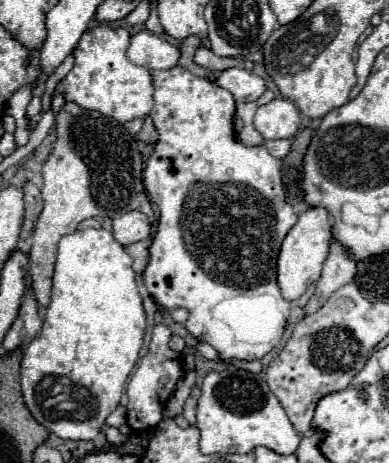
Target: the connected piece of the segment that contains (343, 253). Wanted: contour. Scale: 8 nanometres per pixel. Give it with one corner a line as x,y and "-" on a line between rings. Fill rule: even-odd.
333,240
329,256
323,264
323,274
315,286
315,294
311,296
311,300
305,306
305,314
321,308
321,304
325,304
325,300
337,288
349,284
355,278
355,272
357,272
357,260
349,252
349,248
345,248
339,240

